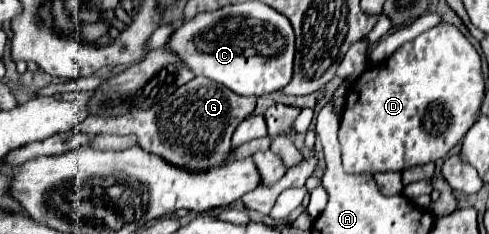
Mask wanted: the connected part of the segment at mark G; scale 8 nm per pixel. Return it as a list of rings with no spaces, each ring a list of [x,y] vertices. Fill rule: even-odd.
[[[195,77],[165,101],[151,105],[149,109],[135,109],[119,117],[89,115],[85,121],[73,127],[79,133],[103,135],[135,135],[137,145],[151,155],[159,155],[173,167],[187,171],[207,171],[211,167],[221,167],[229,161],[231,135],[237,125],[249,117],[255,109],[255,97],[235,95],[229,89],[211,83],[207,77]]]

